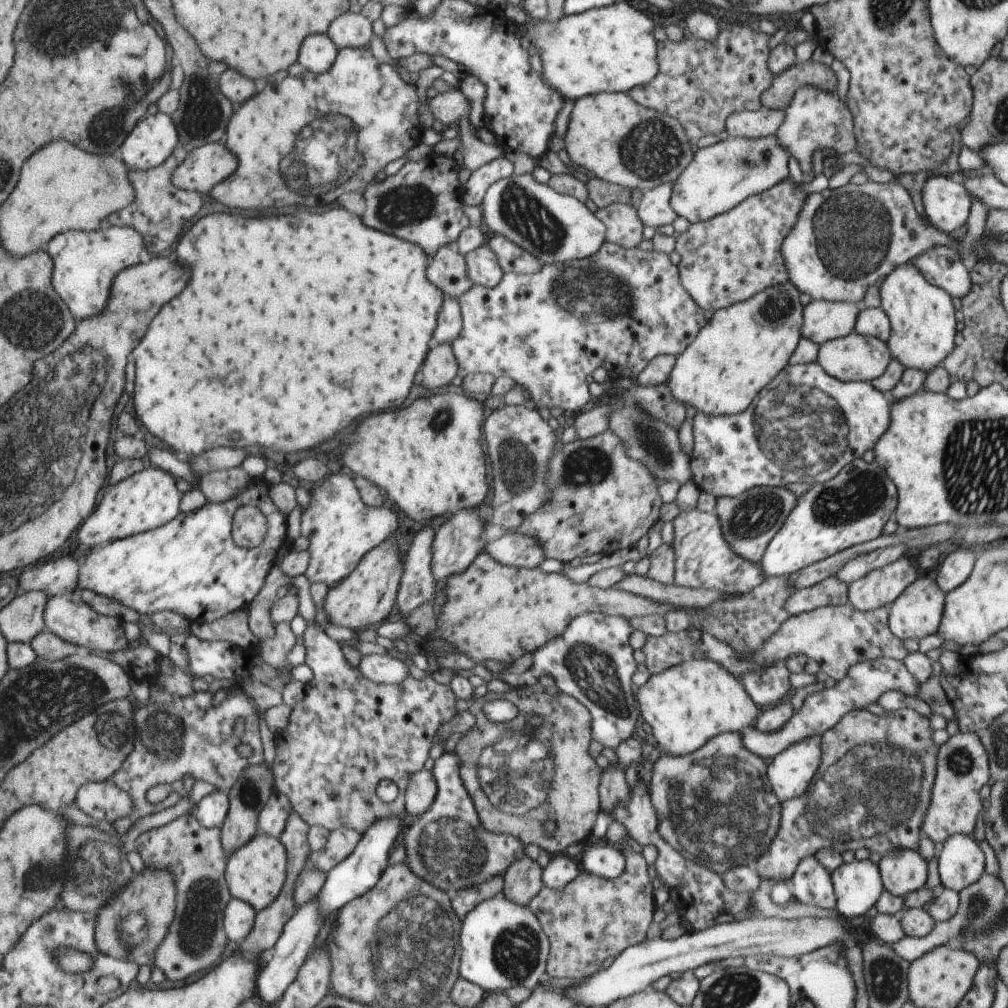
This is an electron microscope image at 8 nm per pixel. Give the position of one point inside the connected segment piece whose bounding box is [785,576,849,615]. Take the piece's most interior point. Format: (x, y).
(831, 591)

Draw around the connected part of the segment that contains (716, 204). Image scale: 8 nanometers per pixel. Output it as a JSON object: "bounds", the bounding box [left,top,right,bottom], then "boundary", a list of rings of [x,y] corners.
{"bounds":[670,135,788,224],"boundary":[[[774,135],[762,139],[742,139],[728,137],[726,139],[722,139],[720,142],[714,144],[713,146],[700,145],[699,150],[693,154],[692,163],[685,169],[685,172],[677,180],[677,182],[672,185],[673,190],[670,200],[671,210],[678,217],[684,217],[686,220],[690,221],[691,224],[714,219],[716,216],[722,215],[723,213],[733,211],[733,209],[737,207],[739,203],[743,203],[747,198],[749,198],[750,195],[761,194],[762,192],[773,188],[776,184],[781,183],[782,180],[785,180],[788,177],[788,166],[786,166],[786,164],[788,164],[788,153],[786,153],[785,149],[782,149],[779,146],[779,143],[777,142],[777,139]]]}

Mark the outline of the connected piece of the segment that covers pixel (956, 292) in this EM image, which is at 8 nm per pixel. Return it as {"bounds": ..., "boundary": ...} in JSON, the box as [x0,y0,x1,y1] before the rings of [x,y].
{"bounds":[910,245,971,299],"boundary":[[[937,245],[910,262],[928,278],[929,284],[944,289],[957,299],[966,298],[971,278],[968,278],[968,270],[954,249]]]}

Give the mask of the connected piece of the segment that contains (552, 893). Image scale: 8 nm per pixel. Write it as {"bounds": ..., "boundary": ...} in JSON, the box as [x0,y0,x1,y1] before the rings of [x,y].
{"bounds":[527,847,658,978],"boundary":[[[630,847],[622,851],[623,858],[625,859],[625,868],[616,879],[604,879],[585,871],[580,872],[579,876],[572,880],[565,888],[553,890],[543,887],[540,893],[527,905],[527,907],[534,912],[538,922],[544,930],[544,934],[550,938],[550,944],[553,944],[553,952],[550,952],[552,959],[550,960],[550,978],[584,978],[594,974],[595,972],[602,972],[602,968],[606,968],[606,960],[616,960],[618,955],[622,952],[632,948],[635,944],[640,944],[643,940],[650,940],[650,928],[654,926],[654,916],[658,916],[658,888],[654,888],[654,876],[650,876],[650,860],[646,860],[646,856],[642,852],[634,852]]]}

